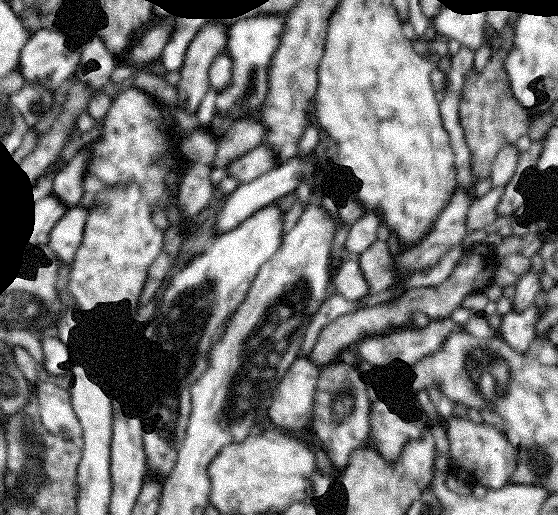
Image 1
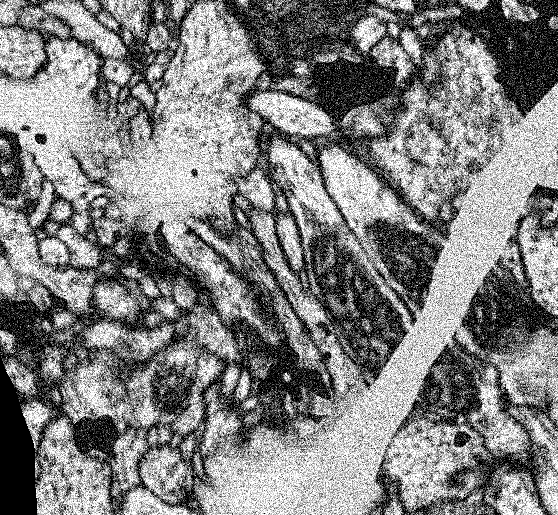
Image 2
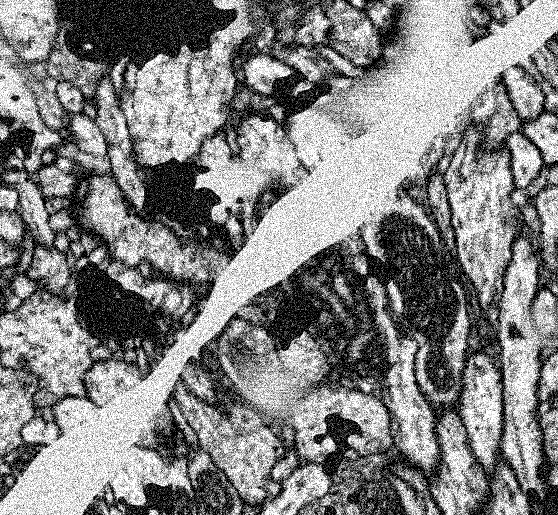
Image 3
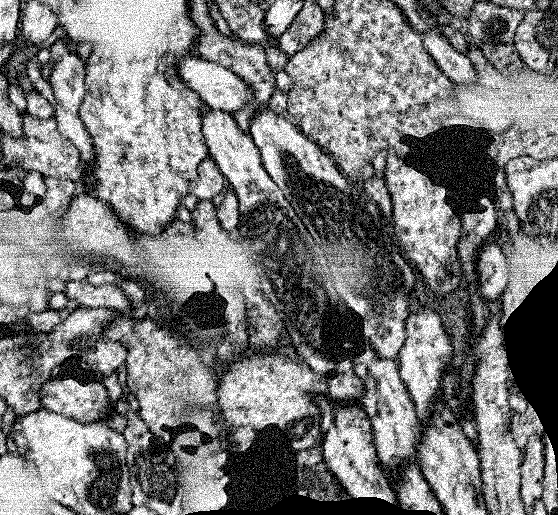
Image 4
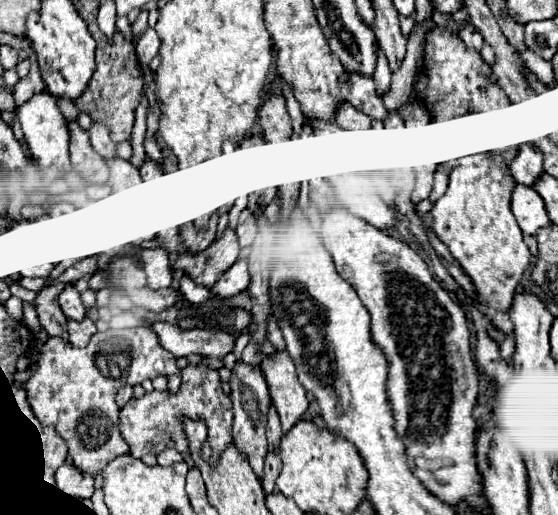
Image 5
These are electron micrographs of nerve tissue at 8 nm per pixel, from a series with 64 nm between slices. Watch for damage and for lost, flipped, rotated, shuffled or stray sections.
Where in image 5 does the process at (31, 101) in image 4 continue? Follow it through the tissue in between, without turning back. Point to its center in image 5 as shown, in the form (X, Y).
(99, 136)

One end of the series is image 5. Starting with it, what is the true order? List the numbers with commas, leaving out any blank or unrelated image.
5, 1, 3, 2, 4

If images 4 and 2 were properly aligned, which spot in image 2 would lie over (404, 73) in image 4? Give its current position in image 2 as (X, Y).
(477, 109)

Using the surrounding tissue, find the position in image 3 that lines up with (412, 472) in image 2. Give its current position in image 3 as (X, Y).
(305, 429)

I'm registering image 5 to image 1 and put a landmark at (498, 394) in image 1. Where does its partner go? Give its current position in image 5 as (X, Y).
(111, 375)

